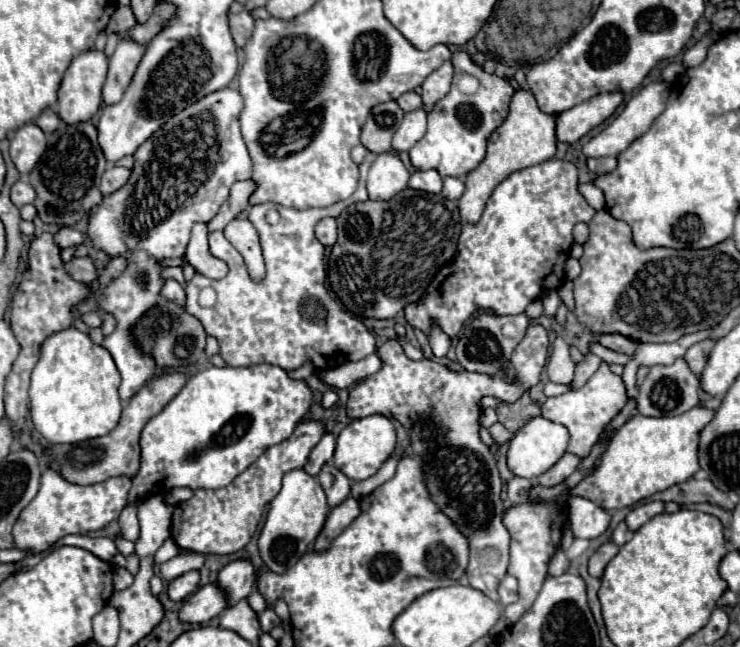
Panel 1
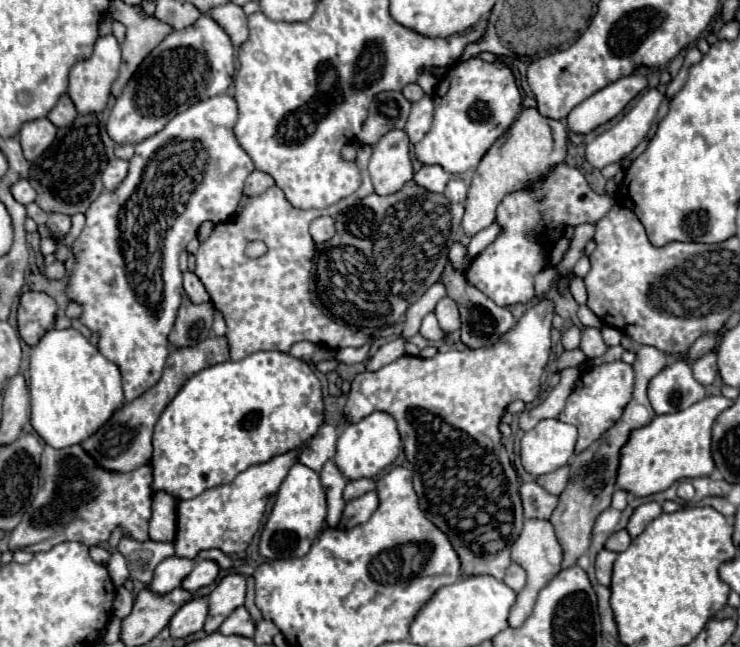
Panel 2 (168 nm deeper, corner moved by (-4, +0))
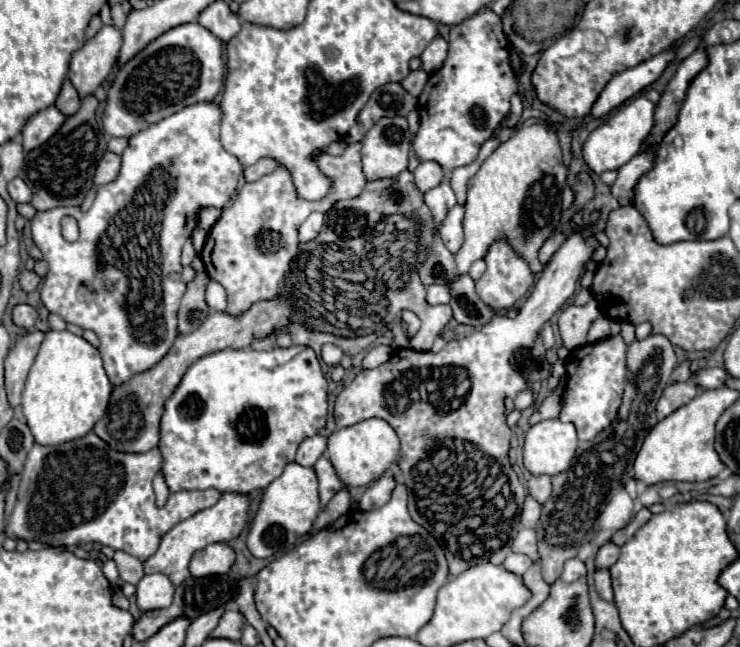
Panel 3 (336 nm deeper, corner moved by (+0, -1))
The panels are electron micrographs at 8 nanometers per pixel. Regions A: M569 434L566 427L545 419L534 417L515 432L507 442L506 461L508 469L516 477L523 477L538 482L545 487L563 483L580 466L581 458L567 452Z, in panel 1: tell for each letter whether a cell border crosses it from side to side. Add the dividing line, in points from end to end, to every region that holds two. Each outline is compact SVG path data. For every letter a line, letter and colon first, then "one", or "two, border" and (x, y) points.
A: two, border (566, 452), (550, 466), (533, 480)

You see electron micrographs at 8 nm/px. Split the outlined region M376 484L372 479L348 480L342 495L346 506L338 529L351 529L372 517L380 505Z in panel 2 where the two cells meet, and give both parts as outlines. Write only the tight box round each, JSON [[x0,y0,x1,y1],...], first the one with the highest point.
[[342,479,377,502],[337,488,380,529]]

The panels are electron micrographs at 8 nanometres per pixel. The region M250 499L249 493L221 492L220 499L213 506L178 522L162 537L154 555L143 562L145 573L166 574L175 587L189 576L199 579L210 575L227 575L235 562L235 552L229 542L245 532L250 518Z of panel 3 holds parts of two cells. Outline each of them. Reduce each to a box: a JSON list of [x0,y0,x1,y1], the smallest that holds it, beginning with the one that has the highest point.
[[143,492,251,587],[189,543,235,579]]

